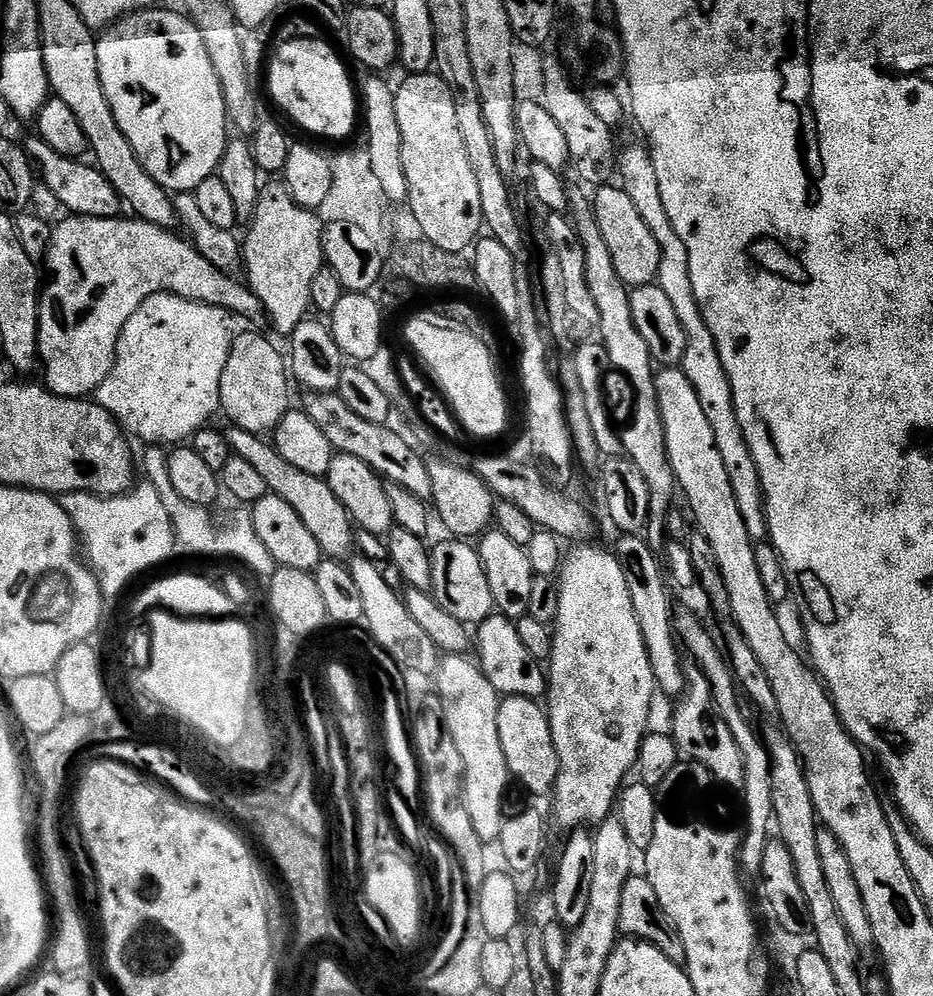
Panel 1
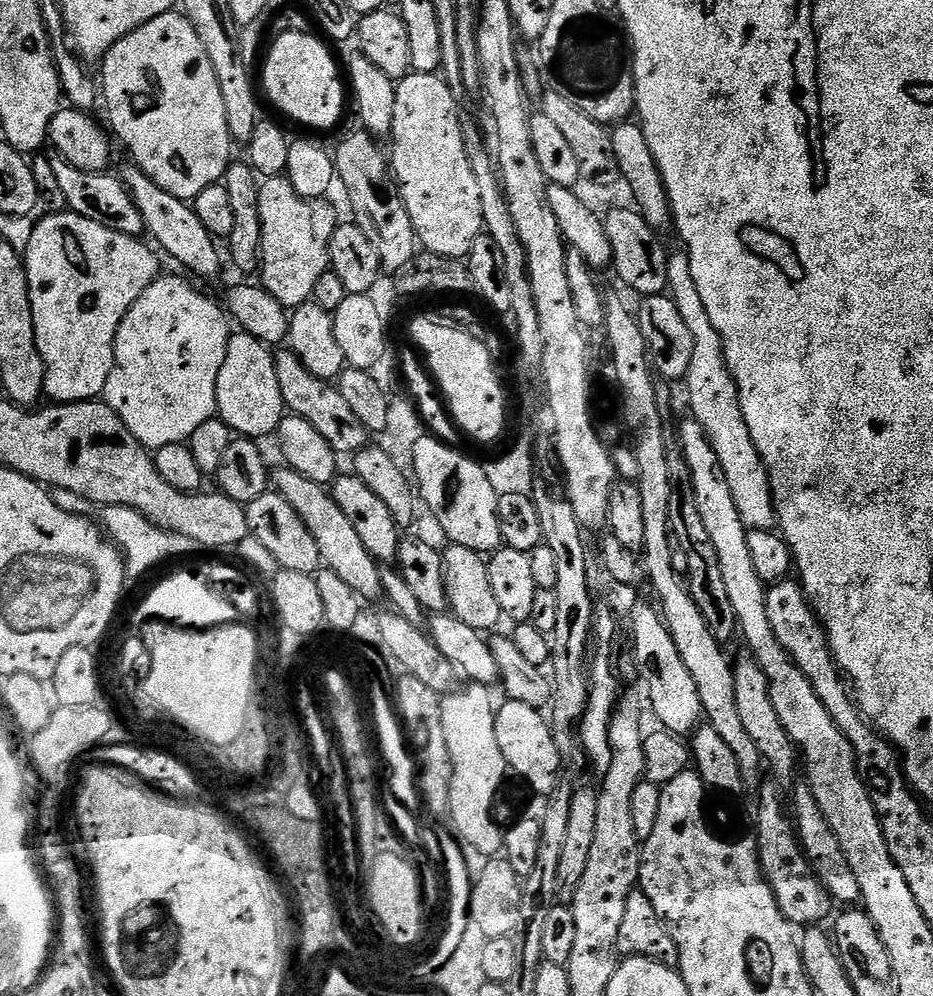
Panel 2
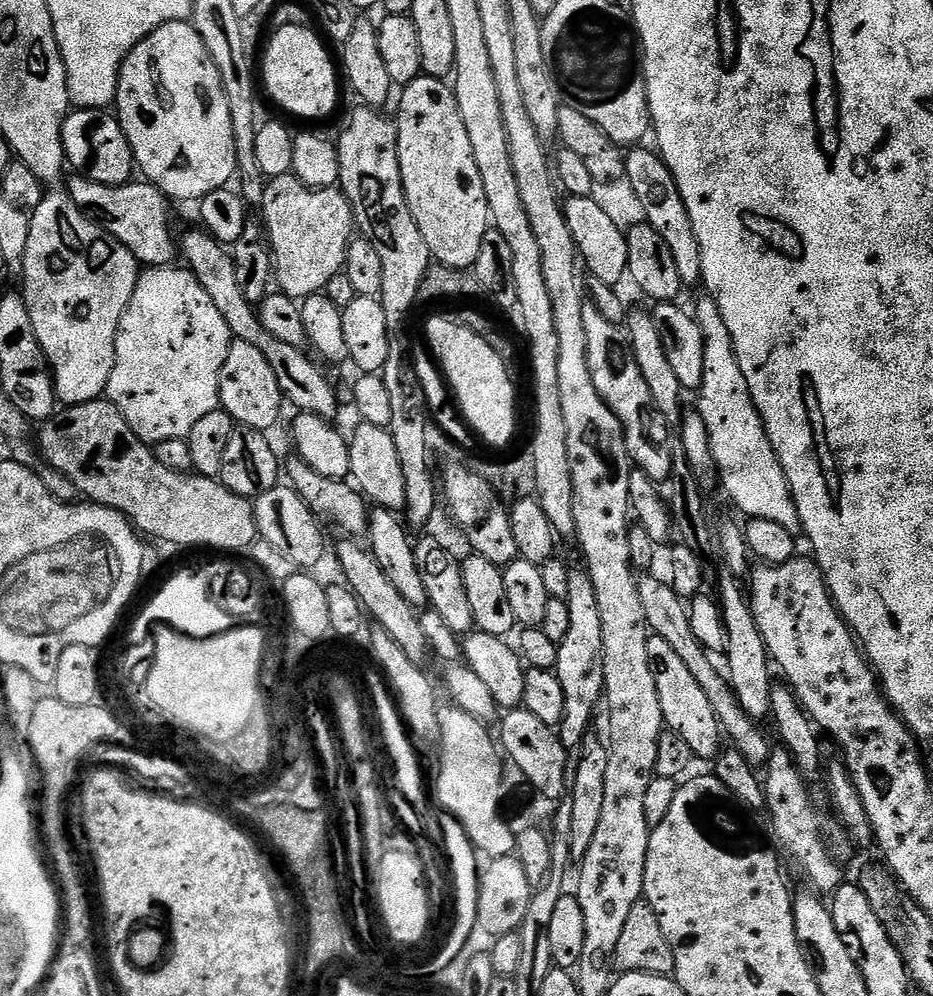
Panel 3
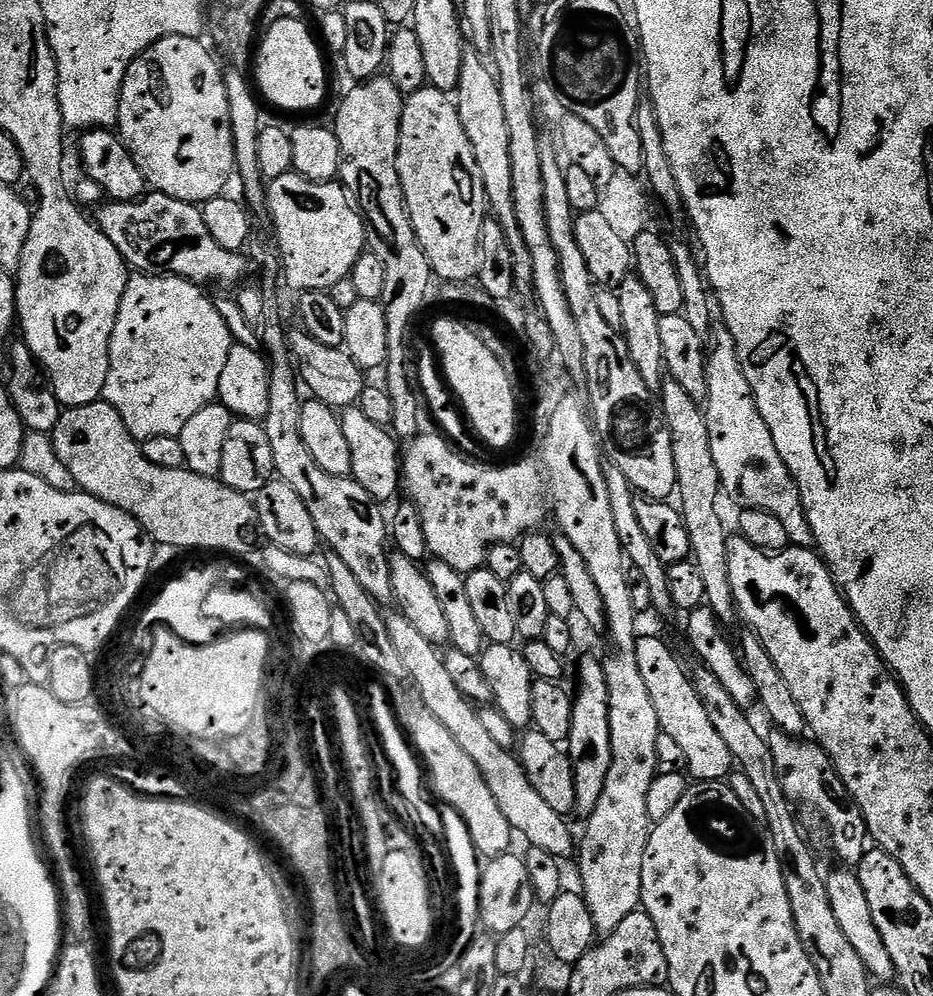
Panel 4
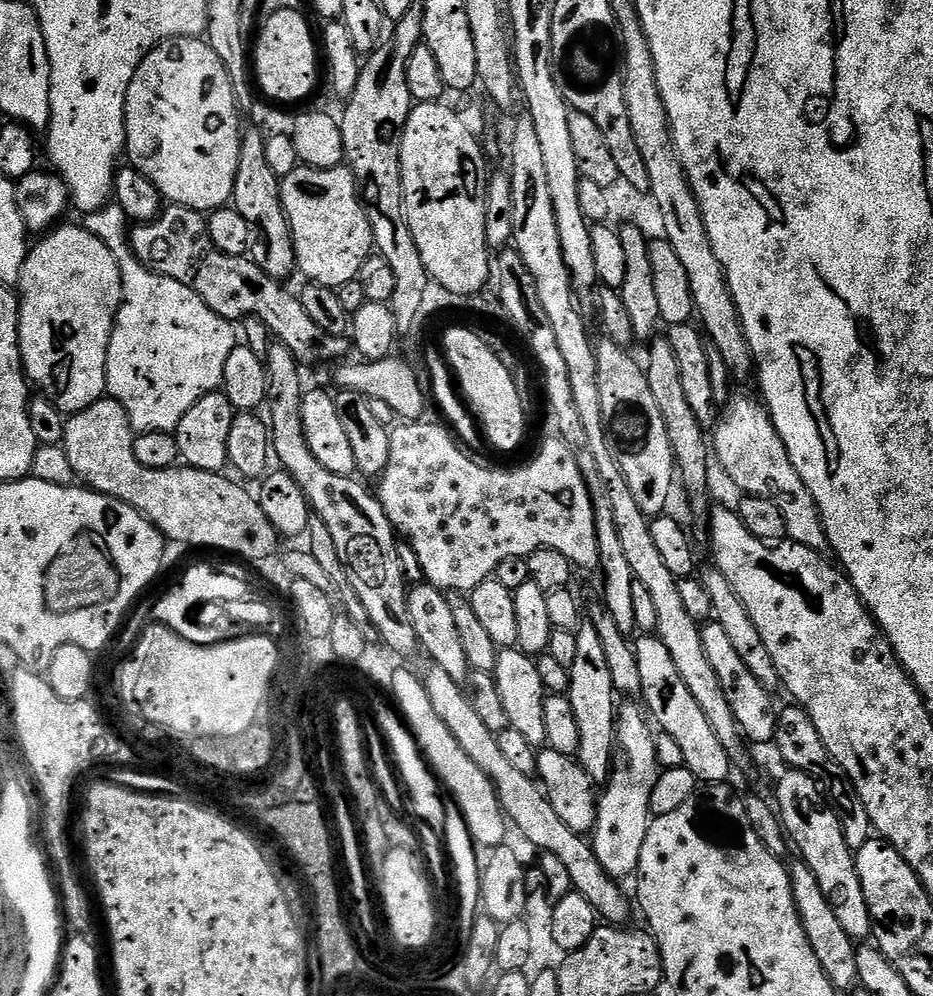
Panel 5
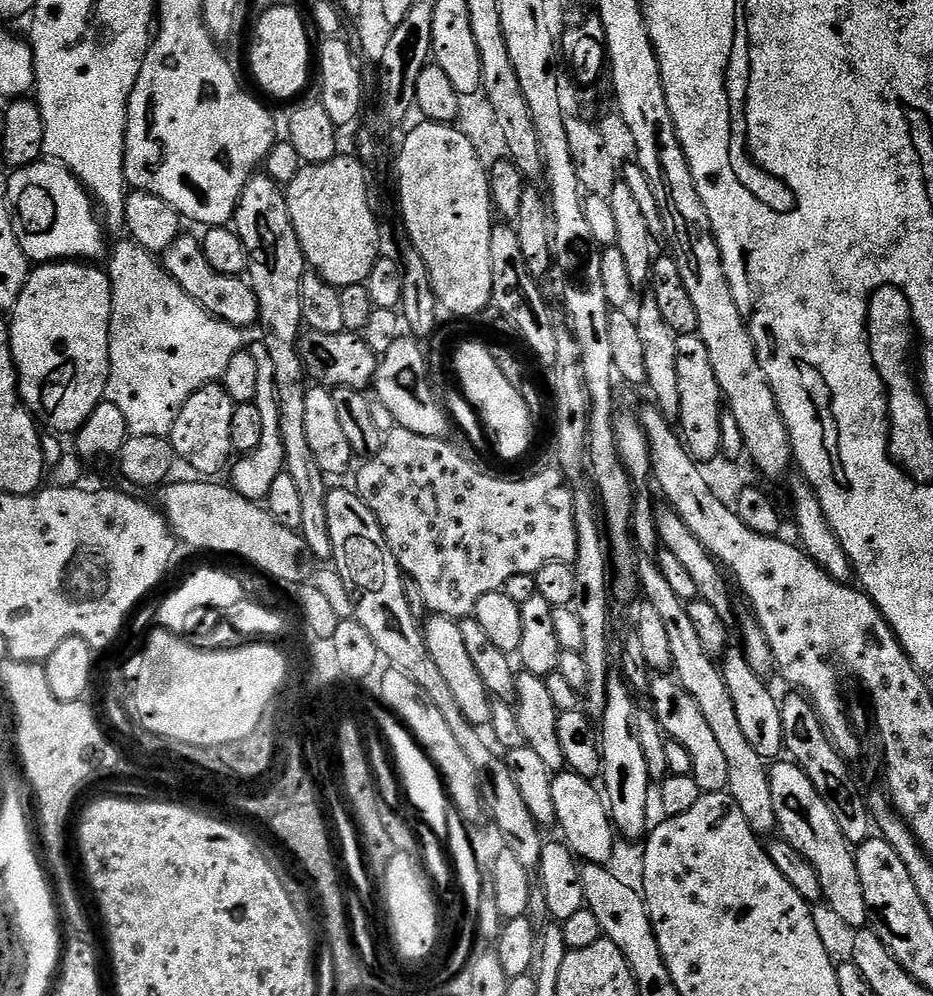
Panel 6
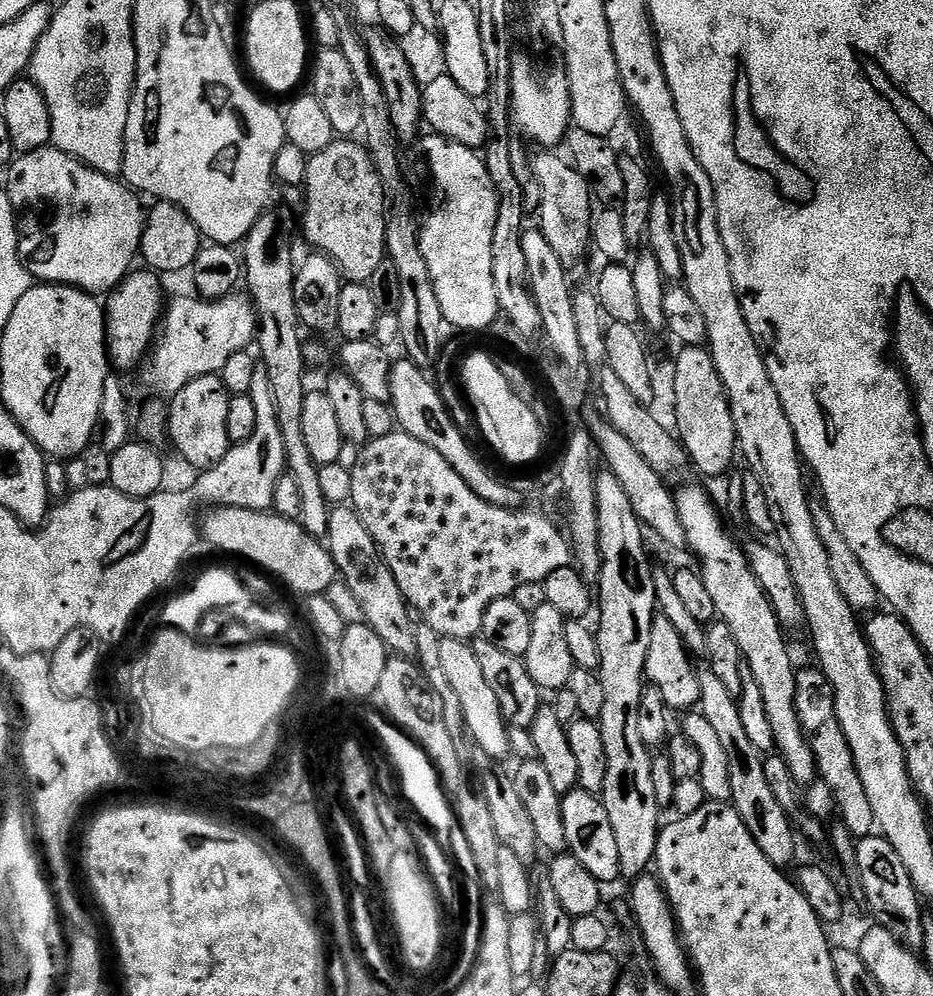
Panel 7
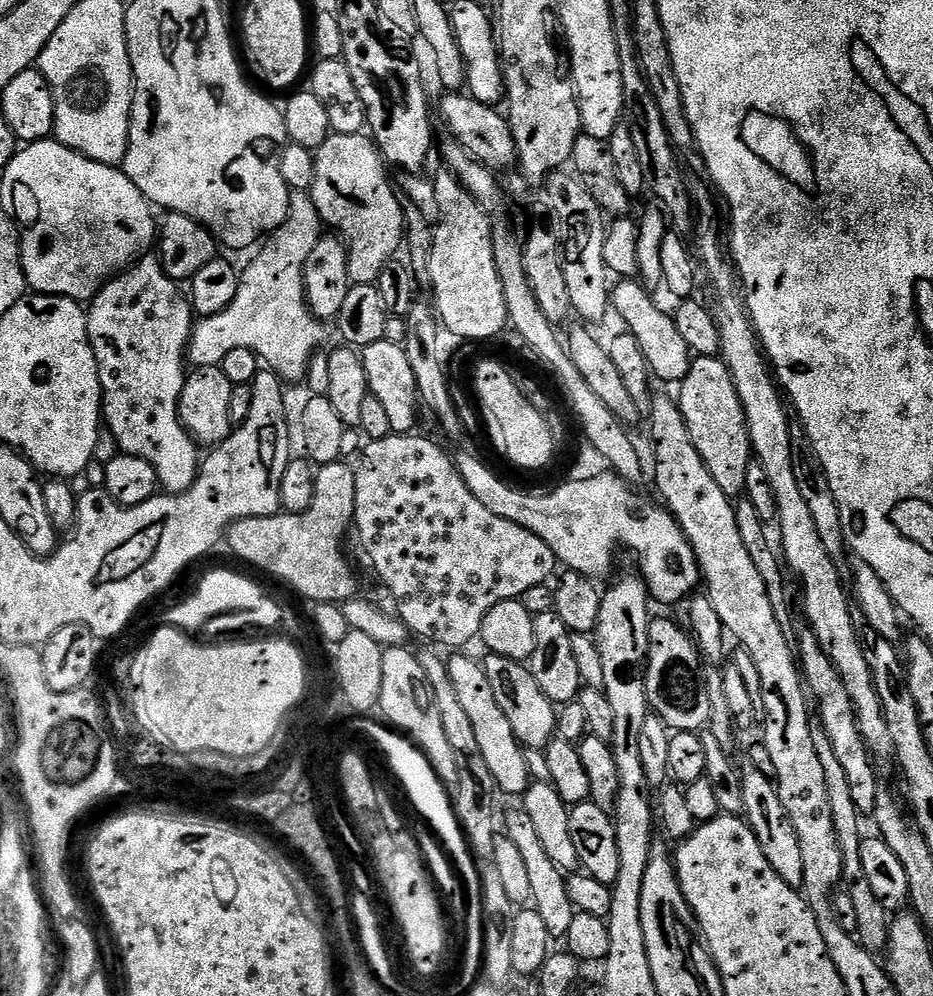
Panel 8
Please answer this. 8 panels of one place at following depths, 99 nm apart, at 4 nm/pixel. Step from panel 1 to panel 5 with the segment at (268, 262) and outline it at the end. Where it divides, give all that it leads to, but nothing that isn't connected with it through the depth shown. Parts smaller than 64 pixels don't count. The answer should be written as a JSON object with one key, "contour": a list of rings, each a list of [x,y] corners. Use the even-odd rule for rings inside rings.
{"contour":[[[347,166],[338,168],[306,168],[297,167],[290,175],[283,177],[280,182],[280,193],[282,194],[282,206],[284,213],[288,219],[290,226],[290,234],[294,238],[294,254],[296,255],[296,266],[299,275],[304,275],[305,281],[313,284],[321,284],[323,288],[331,288],[333,290],[342,287],[346,282],[357,279],[362,270],[362,266],[367,262],[369,256],[373,255],[374,245],[372,242],[372,227],[364,213],[364,205],[360,203],[360,191],[356,188],[356,179],[352,173],[352,169]]]}

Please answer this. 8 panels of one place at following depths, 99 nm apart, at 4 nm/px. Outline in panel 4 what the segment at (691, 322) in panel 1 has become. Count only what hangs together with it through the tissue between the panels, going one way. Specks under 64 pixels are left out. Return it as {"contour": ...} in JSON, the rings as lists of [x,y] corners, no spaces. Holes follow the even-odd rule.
{"contour":[[[720,326],[713,331],[710,340],[706,366],[708,398],[703,410],[721,489],[725,493],[736,492],[744,508],[761,508],[766,510],[766,514],[774,514],[774,518],[779,518],[782,526],[786,526],[788,539],[795,547],[815,549],[816,539],[806,518],[802,494],[791,470],[786,462],[782,462],[782,454],[778,454],[778,446],[774,446],[770,426],[766,426],[752,397],[750,382],[746,382],[734,338],[727,328]]]}

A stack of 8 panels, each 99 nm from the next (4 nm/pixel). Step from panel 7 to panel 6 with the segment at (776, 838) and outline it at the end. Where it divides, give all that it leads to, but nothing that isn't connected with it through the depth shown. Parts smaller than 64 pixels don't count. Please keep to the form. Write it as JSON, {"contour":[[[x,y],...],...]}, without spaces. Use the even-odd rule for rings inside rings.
{"contour":[[[644,558],[638,564],[638,582],[642,587],[642,596],[646,599],[647,607],[656,611],[668,634],[668,645],[672,650],[671,661],[676,664],[675,677],[681,686],[698,702],[706,723],[714,738],[718,738],[718,746],[722,754],[726,754],[726,763],[730,766],[730,782],[726,791],[732,795],[734,802],[738,802],[742,814],[750,822],[750,826],[757,834],[764,832],[775,833],[776,815],[774,814],[774,798],[770,798],[770,778],[768,777],[769,765],[765,757],[750,746],[746,734],[742,734],[742,726],[738,722],[738,710],[734,708],[734,698],[726,682],[723,671],[715,664],[713,657],[704,648],[698,630],[694,630],[694,622],[690,622],[688,605],[674,594],[673,587],[666,580],[659,563],[652,558]]]}

